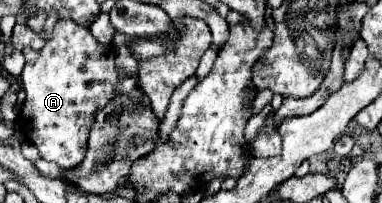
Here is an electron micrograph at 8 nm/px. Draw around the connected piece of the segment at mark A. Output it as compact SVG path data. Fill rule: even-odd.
M60 19L46 45L38 51L24 49L24 57L26 65L20 79L26 101L20 109L20 133L38 147L42 159L54 161L62 169L72 169L84 159L96 111L102 111L118 95L126 95L134 105L140 105L136 75L120 77L114 63L114 49L102 45L90 29L70 19Z

